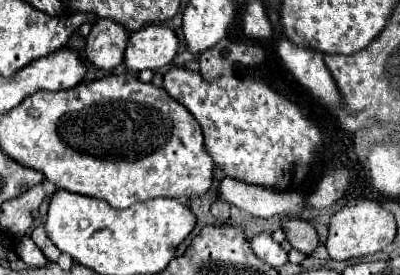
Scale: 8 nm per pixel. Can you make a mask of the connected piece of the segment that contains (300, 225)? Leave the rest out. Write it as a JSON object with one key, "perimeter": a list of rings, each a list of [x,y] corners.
{"perimeter":[[[281,219],[281,227],[293,249],[311,255],[319,243],[317,231],[305,219]]]}

